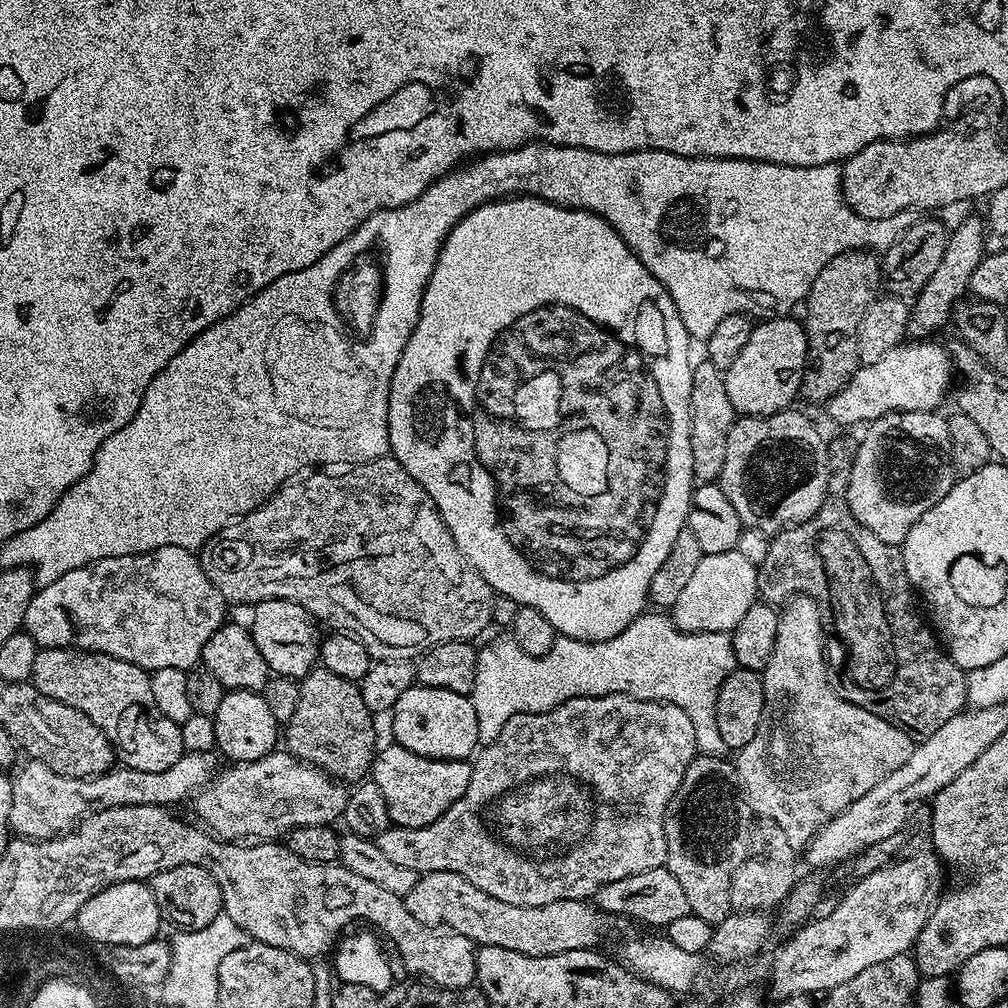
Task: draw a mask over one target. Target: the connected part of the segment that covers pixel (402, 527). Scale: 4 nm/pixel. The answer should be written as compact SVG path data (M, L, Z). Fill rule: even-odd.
M392 455L377 457L366 464L357 464L347 470L337 471L340 472L337 476L326 476L322 473L325 471L322 470L315 472L318 473L310 477L305 484L285 483L283 488L277 489L275 495L268 497L265 504L253 507L252 511L241 515L235 523L229 523L227 528L220 529L220 534L215 537L214 543L207 543L199 549L198 559L201 566L204 567L206 578L210 578L212 585L222 593L229 605L255 606L261 604L263 600L292 600L295 604L301 604L315 618L332 602L332 588L336 588L336 584L352 582L358 588L358 592L362 596L366 596L366 600L370 604L376 606L376 616L378 616L378 608L380 608L384 612L392 612L392 614L398 614L404 618L414 618L414 620L426 624L428 632L432 636L432 645L445 644L451 640L475 641L475 636L484 627L492 624L492 597L494 595L492 587L488 585L486 578L482 578L482 574L478 574L478 570L474 570L474 566L465 558L462 550L458 550L458 546L454 542L446 522L441 518L440 511L434 506L430 494L426 494L426 490L422 490L422 486L413 476L406 474L404 467Z

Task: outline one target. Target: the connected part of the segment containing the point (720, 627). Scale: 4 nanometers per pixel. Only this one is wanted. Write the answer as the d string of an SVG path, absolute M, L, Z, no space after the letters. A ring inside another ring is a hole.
M741 552L704 556L694 569L678 602L670 609L670 619L683 632L726 632L732 633L742 622L746 610L757 603L757 565L751 564Z

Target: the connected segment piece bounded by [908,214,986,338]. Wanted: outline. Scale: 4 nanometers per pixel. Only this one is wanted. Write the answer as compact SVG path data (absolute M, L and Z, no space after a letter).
M969 214L958 227L951 229L941 262L931 275L930 281L914 298L909 311L908 331L914 338L924 338L940 329L953 315L957 302L967 293L970 276L986 255L986 226L976 214Z

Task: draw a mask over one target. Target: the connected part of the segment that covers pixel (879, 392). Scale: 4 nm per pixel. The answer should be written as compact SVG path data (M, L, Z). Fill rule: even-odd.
M905 342L878 358L873 364L861 364L842 391L827 401L828 416L836 424L867 425L891 412L935 412L941 407L938 403L938 384L946 380L947 388L954 384L954 361L947 347L928 342Z

